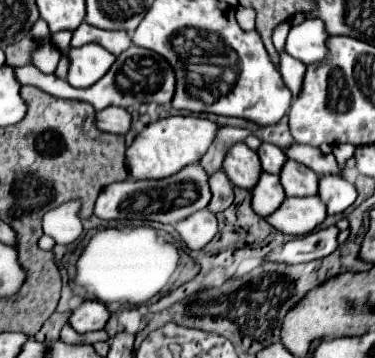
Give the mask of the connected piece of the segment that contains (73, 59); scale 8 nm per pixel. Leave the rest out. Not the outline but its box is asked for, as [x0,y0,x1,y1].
[67,43,115,87]

